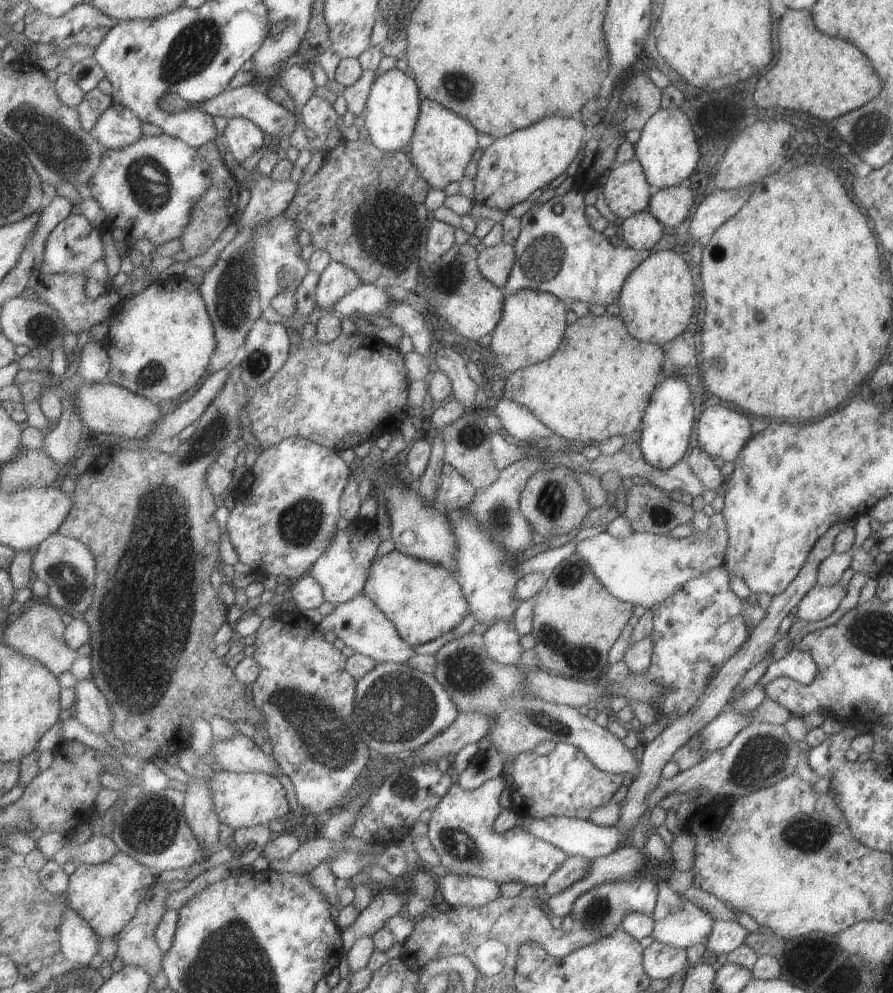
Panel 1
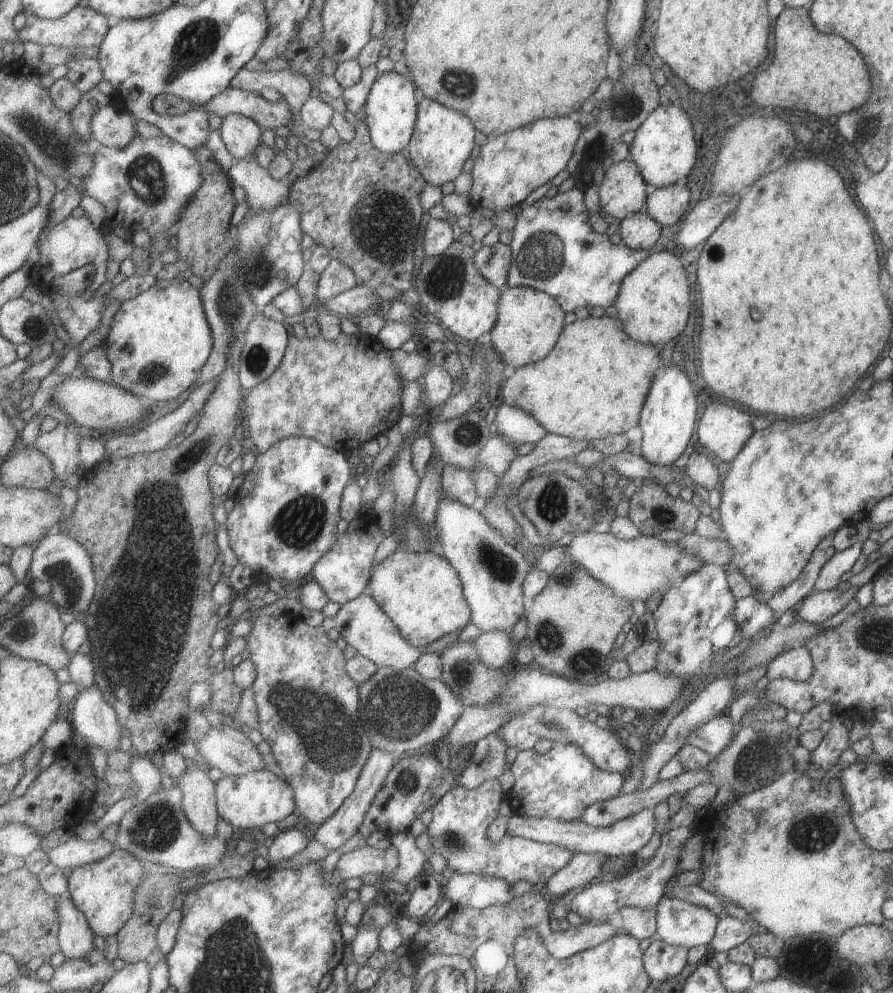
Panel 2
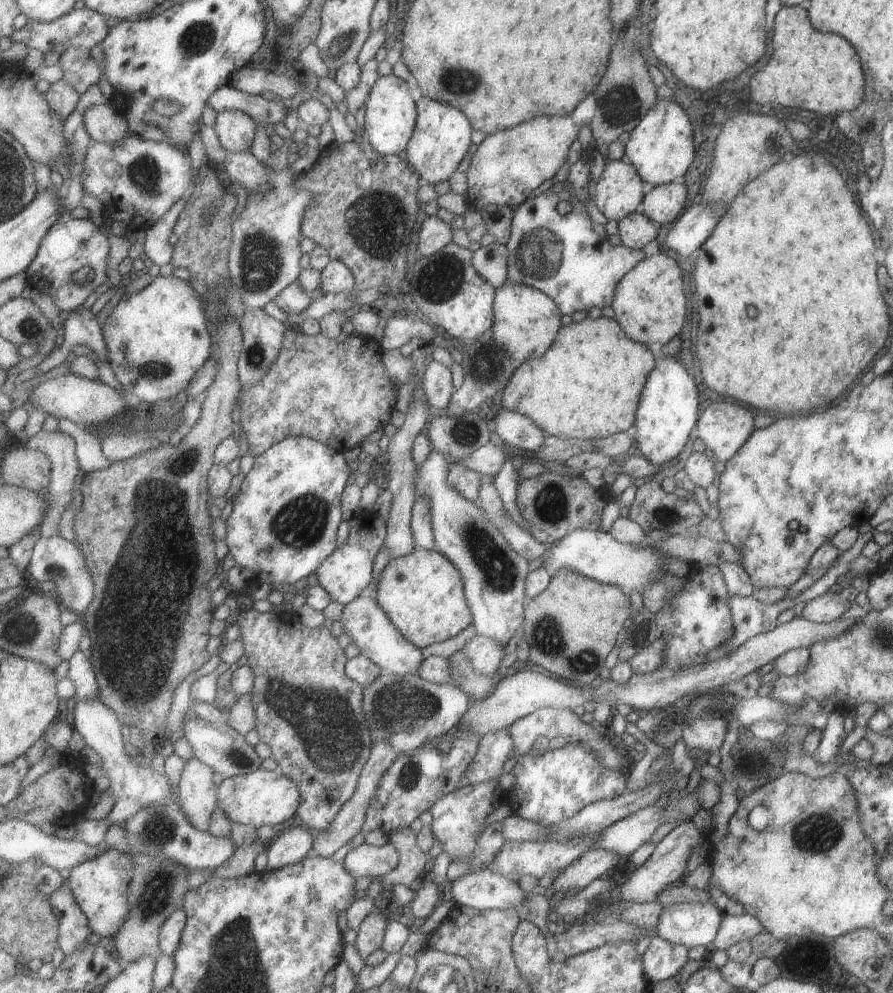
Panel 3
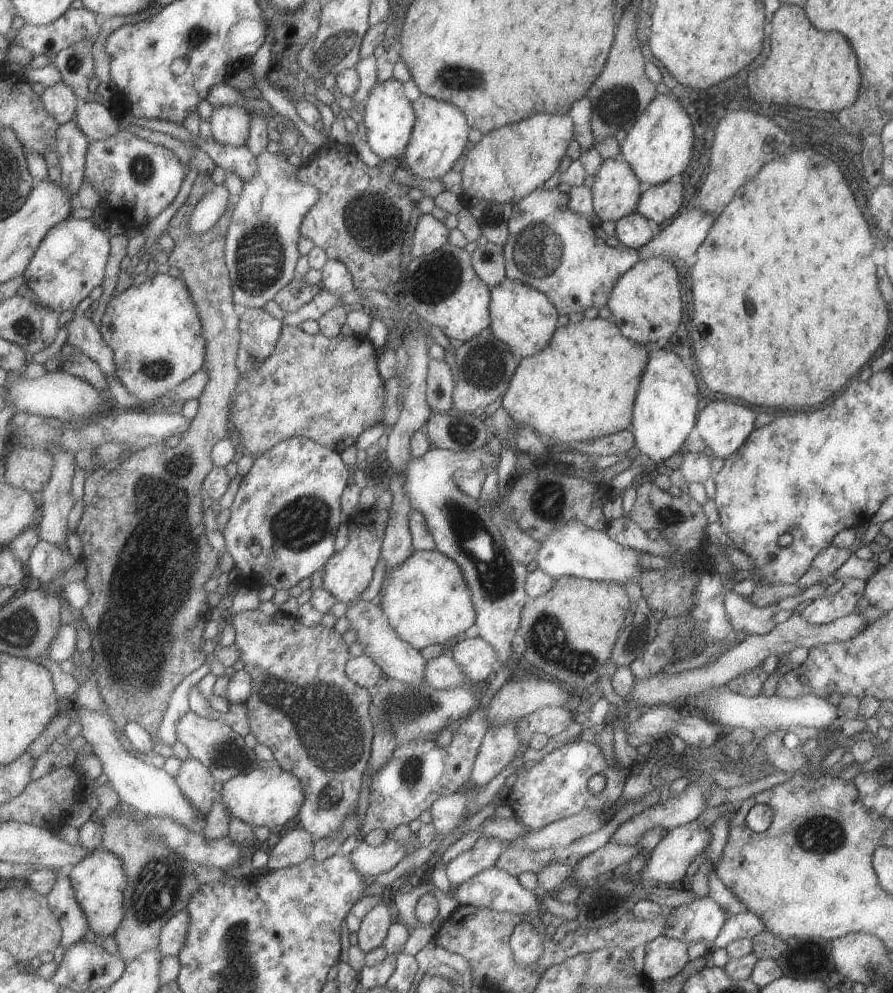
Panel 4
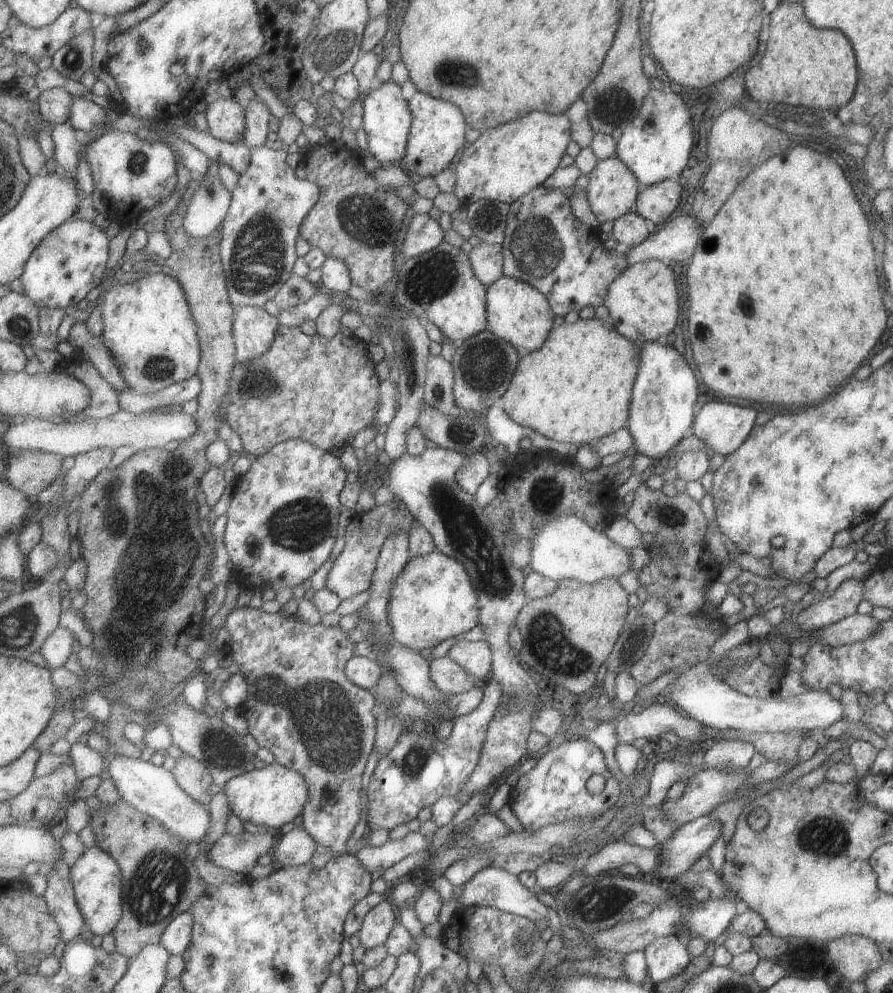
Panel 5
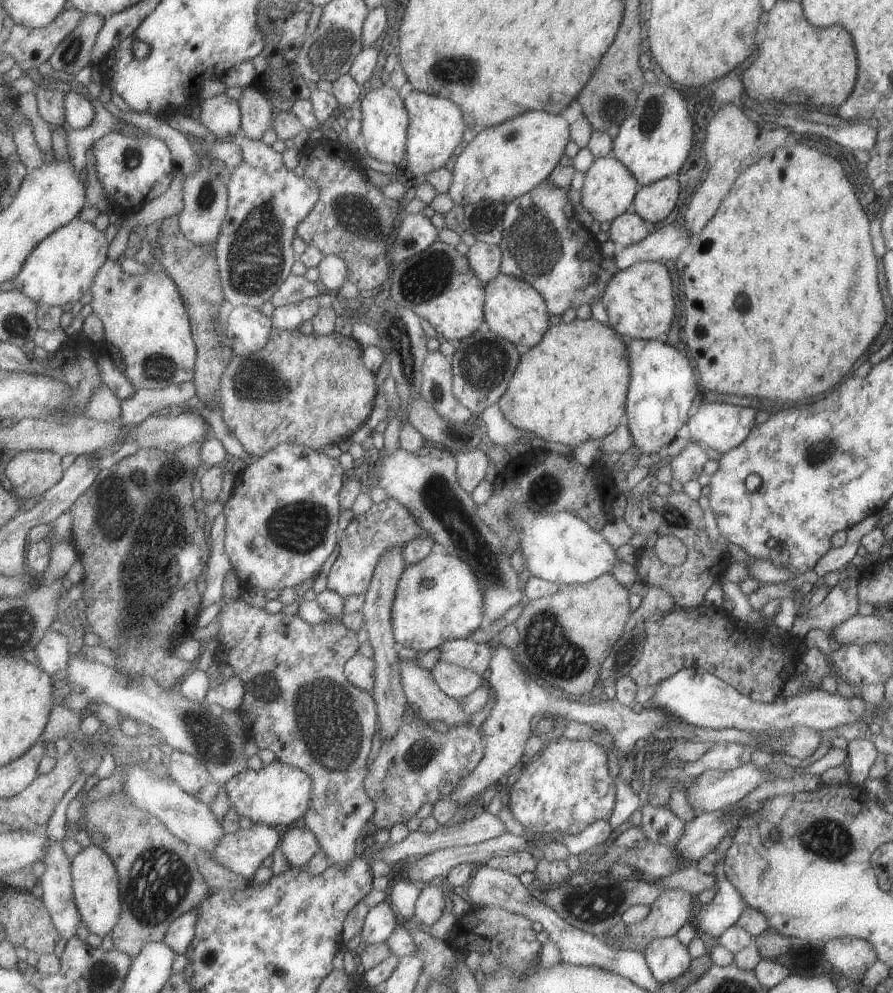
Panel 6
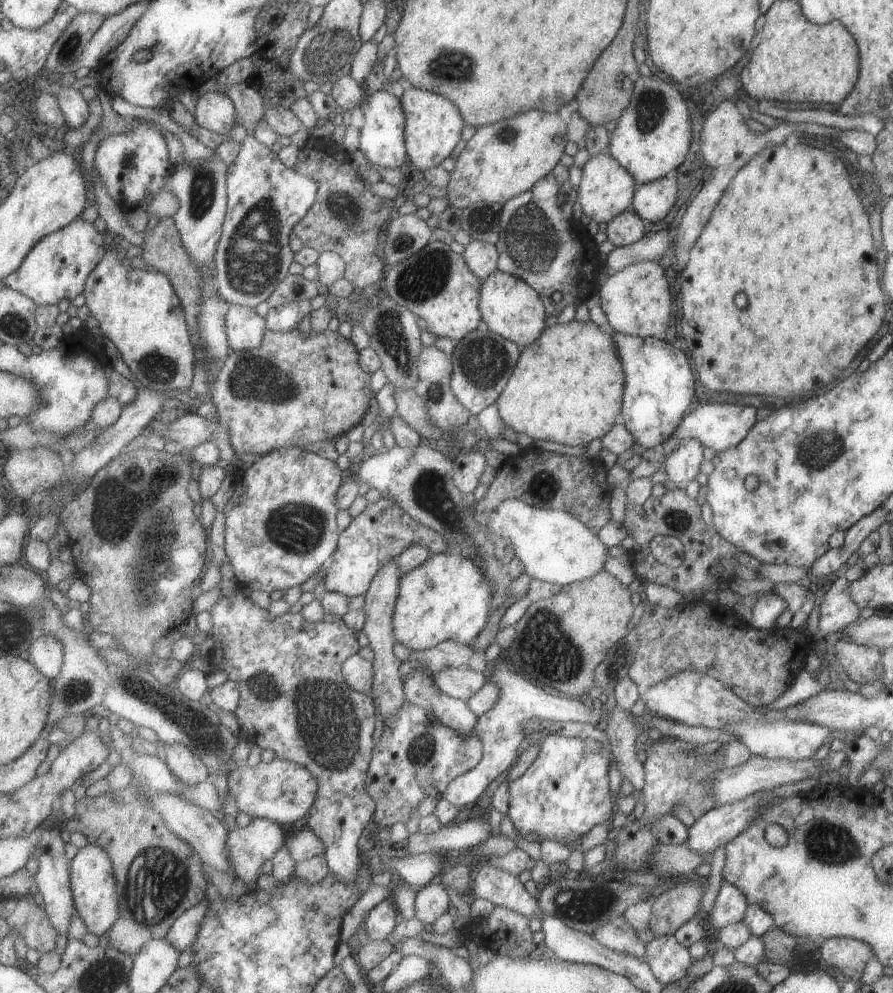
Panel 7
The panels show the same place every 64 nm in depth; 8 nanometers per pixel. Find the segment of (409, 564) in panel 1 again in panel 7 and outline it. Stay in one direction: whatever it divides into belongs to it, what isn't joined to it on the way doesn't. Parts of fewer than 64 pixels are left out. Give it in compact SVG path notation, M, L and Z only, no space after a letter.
M454 552L432 554L425 564L401 578L394 613L396 641L410 650L434 648L449 640L470 644L487 626L493 598L487 574L473 560Z

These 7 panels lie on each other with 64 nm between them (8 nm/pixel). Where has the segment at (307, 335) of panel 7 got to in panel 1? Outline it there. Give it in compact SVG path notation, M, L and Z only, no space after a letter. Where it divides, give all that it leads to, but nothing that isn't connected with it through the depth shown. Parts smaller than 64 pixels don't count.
M341 334L329 343L316 337L311 340L301 339L291 346L290 358L283 369L250 394L250 403L246 409L249 439L264 450L287 438L303 437L341 452L375 441L383 434L399 431L403 420L409 417L410 380L403 356L398 348L385 344L376 334Z

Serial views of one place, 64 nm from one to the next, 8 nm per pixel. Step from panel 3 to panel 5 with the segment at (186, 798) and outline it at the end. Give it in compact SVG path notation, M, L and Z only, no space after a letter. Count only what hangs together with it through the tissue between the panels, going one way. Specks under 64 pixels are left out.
M183 753L177 759L177 766L172 771L177 783L190 798L199 800L201 804L210 807L211 805L211 786L213 786L213 776L207 770L207 764L192 758Z

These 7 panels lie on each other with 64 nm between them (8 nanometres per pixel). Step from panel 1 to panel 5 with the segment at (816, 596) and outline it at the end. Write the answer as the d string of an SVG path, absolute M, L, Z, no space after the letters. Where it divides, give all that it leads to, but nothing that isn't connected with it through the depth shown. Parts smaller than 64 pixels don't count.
M849 578L841 582L829 596L823 596L816 604L810 604L797 615L797 624L801 630L819 630L839 622L856 613L856 607L862 600L863 584L861 580Z

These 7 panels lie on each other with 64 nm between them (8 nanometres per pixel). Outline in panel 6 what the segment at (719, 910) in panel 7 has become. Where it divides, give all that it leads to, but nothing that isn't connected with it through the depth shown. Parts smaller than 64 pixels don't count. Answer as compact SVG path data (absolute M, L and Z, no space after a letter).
M714 851L710 857L714 862L714 868L710 874L716 878L717 892L709 904L705 906L697 904L690 922L696 926L697 931L718 938L723 930L739 920L743 900L725 877L723 863L715 862L718 856Z

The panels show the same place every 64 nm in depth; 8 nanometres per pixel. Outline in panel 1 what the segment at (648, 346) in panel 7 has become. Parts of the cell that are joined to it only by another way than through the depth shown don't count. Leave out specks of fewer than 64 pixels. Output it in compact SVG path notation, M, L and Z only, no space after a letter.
M662 378L661 382L653 389L650 402L646 406L640 430L640 453L647 464L652 467L667 470L687 452L689 434L696 422L693 414L693 389L689 384L677 378Z

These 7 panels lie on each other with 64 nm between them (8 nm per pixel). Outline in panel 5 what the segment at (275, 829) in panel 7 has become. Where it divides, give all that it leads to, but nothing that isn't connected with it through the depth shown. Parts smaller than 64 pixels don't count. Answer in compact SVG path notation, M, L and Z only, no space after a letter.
M267 828L257 834L245 832L243 836L226 833L215 845L210 845L209 858L222 868L251 877L257 860L273 846L274 832Z

